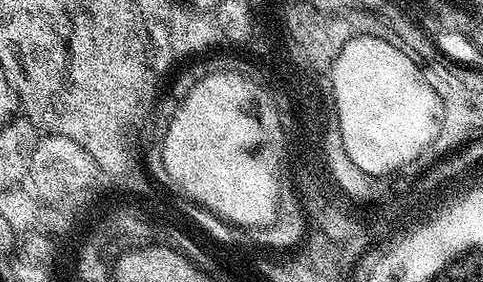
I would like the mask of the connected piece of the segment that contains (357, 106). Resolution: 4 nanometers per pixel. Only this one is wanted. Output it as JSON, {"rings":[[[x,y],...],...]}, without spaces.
{"rings":[[[357,33],[346,41],[333,63],[333,97],[350,161],[362,169],[363,174],[379,177],[416,163],[420,159],[417,154],[419,150],[428,151],[432,140],[438,137],[443,105],[438,94],[427,83],[427,74],[423,70],[420,72],[421,64],[412,55],[402,49],[394,49],[387,38],[364,34]]]}

